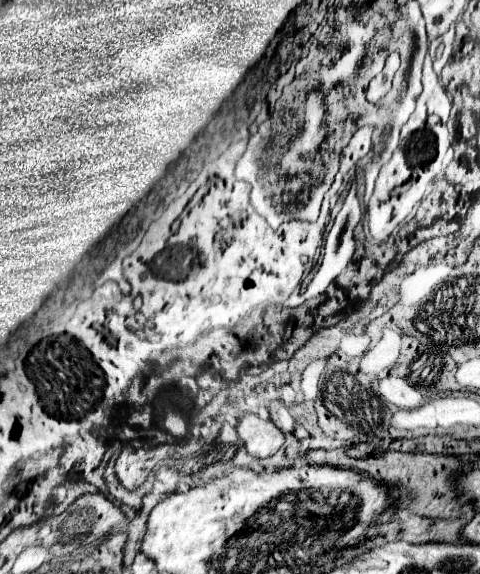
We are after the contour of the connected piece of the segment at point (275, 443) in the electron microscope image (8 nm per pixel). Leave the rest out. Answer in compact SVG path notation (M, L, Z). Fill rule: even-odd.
M257 414L241 416L237 432L247 452L255 458L273 456L285 442L285 434L271 420L261 420Z

